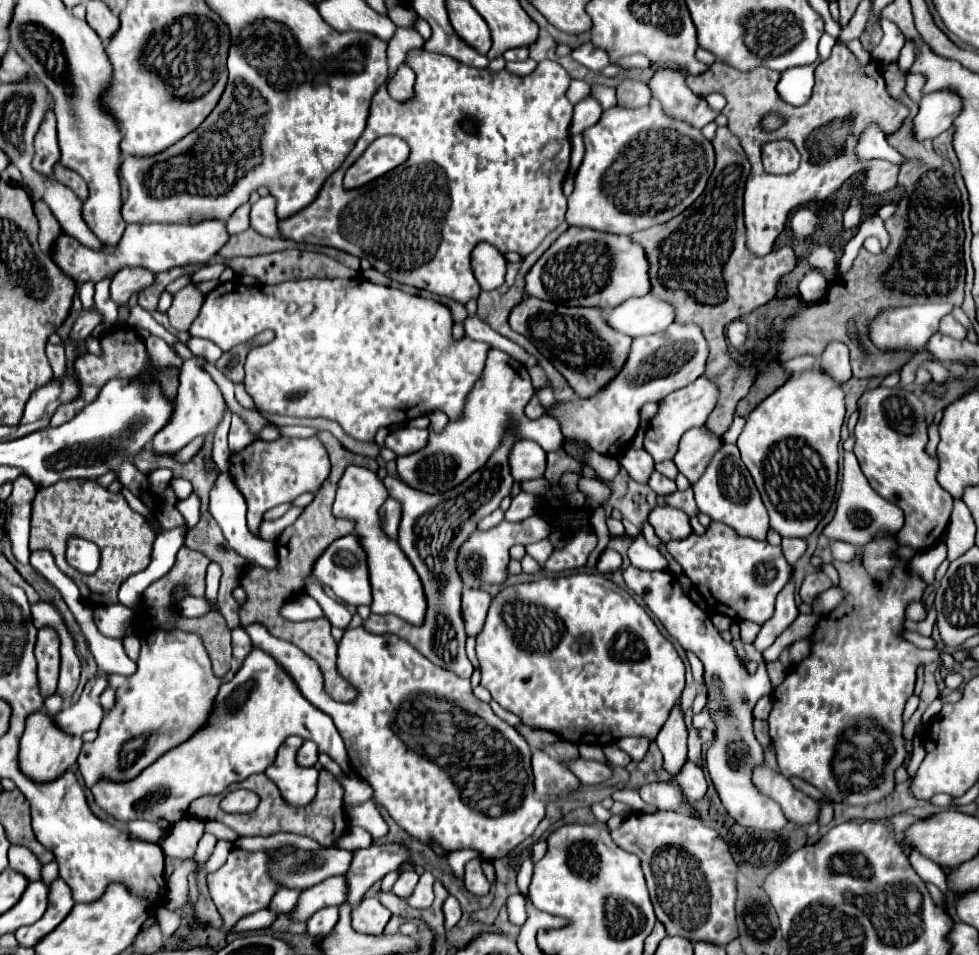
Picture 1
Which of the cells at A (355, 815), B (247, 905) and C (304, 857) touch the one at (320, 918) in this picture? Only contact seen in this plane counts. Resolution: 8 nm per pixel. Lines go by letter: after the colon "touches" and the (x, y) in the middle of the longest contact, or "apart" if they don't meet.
A: apart
B: apart
C: apart

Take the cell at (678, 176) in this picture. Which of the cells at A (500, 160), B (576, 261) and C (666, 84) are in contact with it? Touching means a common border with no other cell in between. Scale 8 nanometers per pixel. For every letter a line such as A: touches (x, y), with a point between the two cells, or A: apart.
A: touches (566, 208)
B: touches (600, 231)
C: touches (672, 117)

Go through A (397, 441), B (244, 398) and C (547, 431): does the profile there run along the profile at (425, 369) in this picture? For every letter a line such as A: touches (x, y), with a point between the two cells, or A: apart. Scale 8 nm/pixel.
A: touches (397, 426)
B: touches (249, 394)
C: touches (473, 386)

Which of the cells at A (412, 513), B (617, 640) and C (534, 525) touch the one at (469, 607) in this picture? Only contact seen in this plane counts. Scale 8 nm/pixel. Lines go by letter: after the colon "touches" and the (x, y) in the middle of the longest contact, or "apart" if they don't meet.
A: touches (461, 613)
B: touches (485, 618)
C: touches (473, 588)

